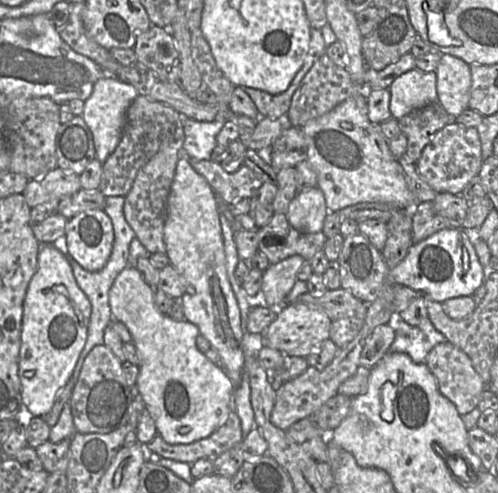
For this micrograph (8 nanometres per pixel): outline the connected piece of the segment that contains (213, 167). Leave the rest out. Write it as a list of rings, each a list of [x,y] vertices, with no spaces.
[[[190,159],[190,164],[205,178],[215,195],[229,205],[243,198],[250,199],[263,184],[245,164],[234,173],[226,172],[219,163],[211,160]]]

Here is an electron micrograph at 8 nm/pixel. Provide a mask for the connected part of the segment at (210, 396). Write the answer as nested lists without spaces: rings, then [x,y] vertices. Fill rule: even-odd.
[[[125,267],[109,291],[110,308],[113,319],[127,326],[139,351],[141,366],[136,385],[155,421],[158,435],[169,444],[189,444],[209,437],[225,424],[231,412],[233,383],[223,369],[198,349],[200,331],[196,324],[188,320],[173,320],[159,310],[155,302],[155,289],[144,281],[136,267]]]

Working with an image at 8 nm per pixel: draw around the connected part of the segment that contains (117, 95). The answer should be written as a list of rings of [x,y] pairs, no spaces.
[[[104,75],[95,82],[92,94],[84,101],[84,109],[81,117],[92,133],[96,158],[101,164],[106,161],[119,144],[125,124],[126,112],[138,95],[133,85]]]

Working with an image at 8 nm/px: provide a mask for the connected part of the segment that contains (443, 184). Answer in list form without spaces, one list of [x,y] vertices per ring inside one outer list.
[[[449,123],[425,146],[416,168],[422,179],[437,193],[449,192],[457,195],[461,194],[470,180],[479,173],[482,162],[481,142],[477,129]]]

